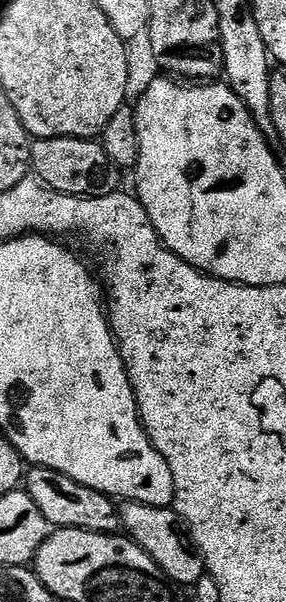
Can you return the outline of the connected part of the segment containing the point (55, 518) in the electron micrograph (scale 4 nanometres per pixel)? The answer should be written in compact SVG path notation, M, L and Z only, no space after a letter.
M32 467L25 474L22 483L34 505L42 509L42 517L46 517L46 521L53 528L73 527L103 535L111 535L121 530L120 507L109 496L98 493L54 469Z

